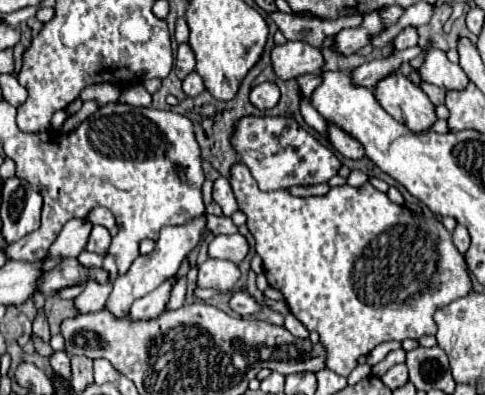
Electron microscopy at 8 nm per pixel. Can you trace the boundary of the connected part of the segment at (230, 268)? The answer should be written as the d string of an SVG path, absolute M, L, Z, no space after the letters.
M208 258L204 264L198 266L198 288L212 288L218 294L232 290L238 282L240 270L234 262Z

